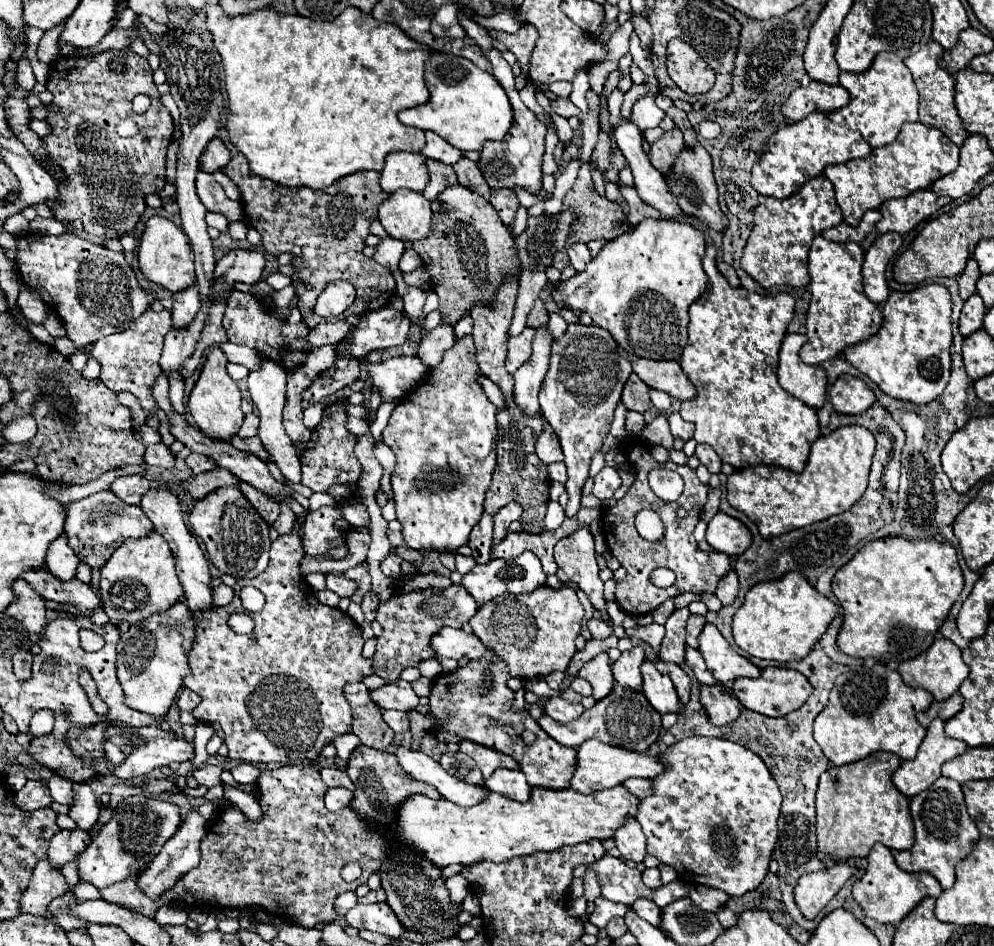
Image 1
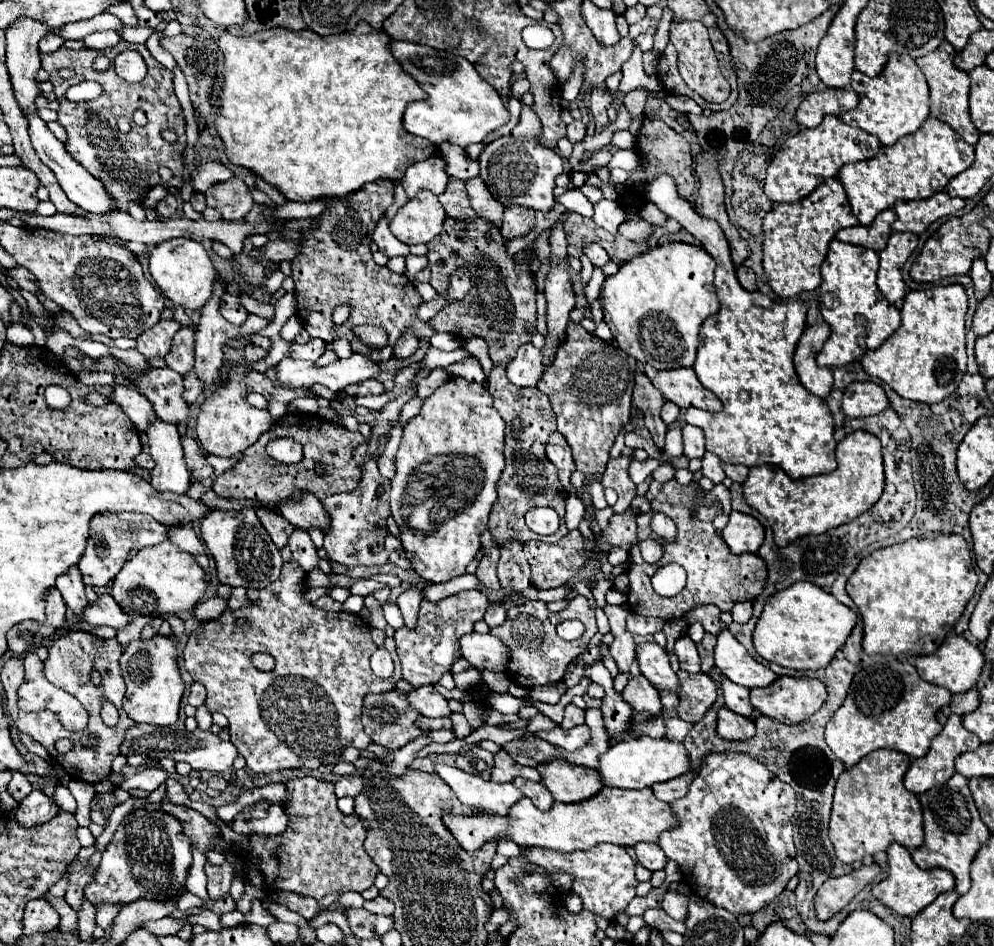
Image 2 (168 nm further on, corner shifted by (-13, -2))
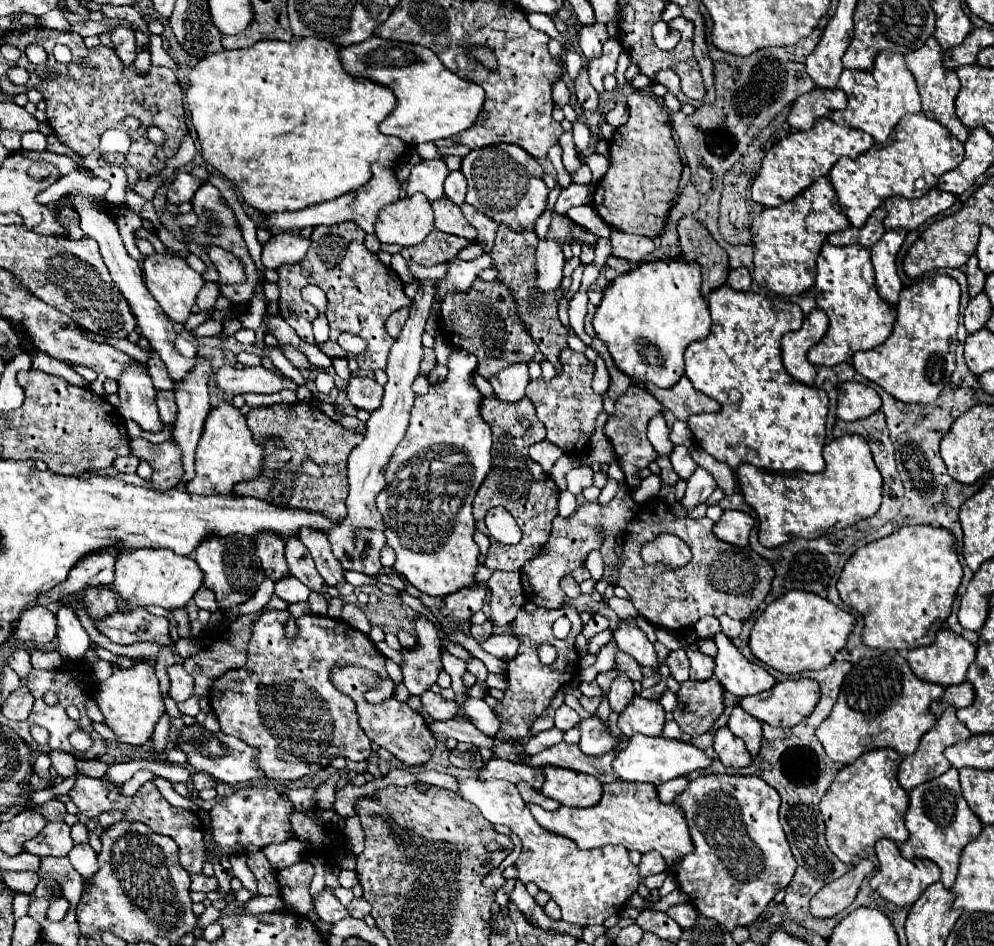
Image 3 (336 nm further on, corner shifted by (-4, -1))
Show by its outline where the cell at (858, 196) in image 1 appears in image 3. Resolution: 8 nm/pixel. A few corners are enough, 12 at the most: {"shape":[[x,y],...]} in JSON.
{"shape":[[924,114],[830,170],[860,228],[886,198],[922,198],[964,160]]}

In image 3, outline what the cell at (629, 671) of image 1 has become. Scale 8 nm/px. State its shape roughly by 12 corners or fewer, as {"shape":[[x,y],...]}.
{"shape":[[634,696],[618,716],[626,736],[660,736],[664,708]]}

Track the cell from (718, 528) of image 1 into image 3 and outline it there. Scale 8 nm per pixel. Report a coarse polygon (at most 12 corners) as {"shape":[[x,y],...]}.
{"shape":[[724,510],[714,534],[728,544],[748,546],[754,518]]}

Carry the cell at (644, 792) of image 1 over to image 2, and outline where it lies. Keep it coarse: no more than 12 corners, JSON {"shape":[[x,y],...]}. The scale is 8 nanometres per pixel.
{"shape":[[693,773],[651,785],[657,799],[685,797]]}

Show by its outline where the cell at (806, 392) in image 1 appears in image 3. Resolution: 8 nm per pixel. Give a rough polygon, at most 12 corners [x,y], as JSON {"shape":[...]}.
{"shape":[[814,308],[800,330],[782,336],[782,362],[794,380],[814,384],[806,352],[828,328]]}

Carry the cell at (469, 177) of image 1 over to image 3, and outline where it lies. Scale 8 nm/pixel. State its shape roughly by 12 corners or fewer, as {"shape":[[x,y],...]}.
{"shape":[[462,204],[462,214],[478,230],[478,244],[490,254],[498,224]]}

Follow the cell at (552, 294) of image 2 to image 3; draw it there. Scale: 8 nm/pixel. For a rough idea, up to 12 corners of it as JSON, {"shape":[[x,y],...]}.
{"shape":[[540,240],[538,288],[554,292],[564,274],[558,242]]}

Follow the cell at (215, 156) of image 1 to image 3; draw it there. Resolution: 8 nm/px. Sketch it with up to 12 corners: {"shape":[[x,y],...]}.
{"shape":[[178,172],[168,186],[168,202],[190,202],[200,188],[188,172]]}

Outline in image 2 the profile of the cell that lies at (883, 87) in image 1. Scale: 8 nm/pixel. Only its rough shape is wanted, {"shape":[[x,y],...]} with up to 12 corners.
{"shape":[[891,53],[877,77],[855,71],[859,105],[843,123],[881,145],[930,115],[925,75]]}

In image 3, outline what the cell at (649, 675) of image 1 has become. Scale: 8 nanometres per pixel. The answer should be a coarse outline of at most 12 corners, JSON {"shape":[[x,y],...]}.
{"shape":[[618,624],[618,648],[638,664],[658,664],[652,642],[638,626]]}

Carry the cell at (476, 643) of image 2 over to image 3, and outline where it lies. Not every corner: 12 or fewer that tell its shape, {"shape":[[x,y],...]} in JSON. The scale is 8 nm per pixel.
{"shape":[[492,634],[482,648],[506,662],[516,656],[520,640]]}

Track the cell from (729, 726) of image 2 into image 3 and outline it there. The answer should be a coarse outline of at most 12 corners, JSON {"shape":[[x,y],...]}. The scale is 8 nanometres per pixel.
{"shape":[[728,728],[714,736],[714,750],[724,766],[752,762],[744,740]]}

